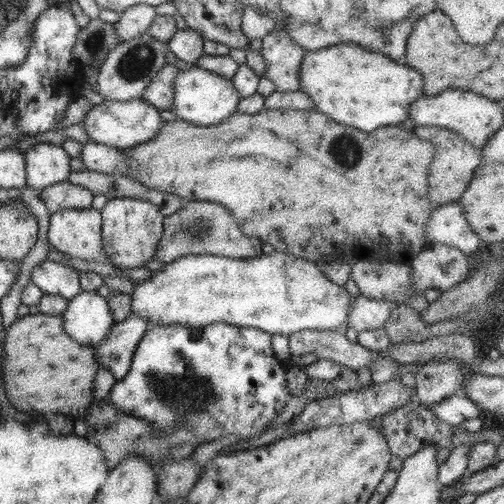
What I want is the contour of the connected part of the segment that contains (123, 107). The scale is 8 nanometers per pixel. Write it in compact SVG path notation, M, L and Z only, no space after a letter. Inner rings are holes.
M135 99L134 101L104 101L99 106L93 106L81 123L90 142L107 144L112 148L131 149L153 139L163 122L158 109L141 99Z

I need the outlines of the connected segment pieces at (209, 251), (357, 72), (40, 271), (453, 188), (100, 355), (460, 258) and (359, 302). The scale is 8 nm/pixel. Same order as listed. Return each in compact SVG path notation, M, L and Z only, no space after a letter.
M185 200L174 214L165 217L155 259L165 263L188 255L248 259L263 254L262 244L264 243L260 239L246 236L242 232L236 217L225 206L210 201Z
M340 44L330 48L324 48L320 51L306 51L302 59L299 70L300 90L307 94L314 104L314 111L324 114L326 117L343 124L344 126L357 128L362 132L372 132L380 127L400 125L407 118L410 118L410 104L416 102L418 97L423 94L423 76L414 68L410 68L404 62L392 60L385 54L379 52L368 52L366 49L357 46L356 44Z
M56 255L35 266L30 280L44 294L62 296L66 300L74 298L83 291L79 283L79 271L59 263Z
M416 126L413 133L420 140L427 140L429 143L432 143L435 148L433 159L429 164L429 171L427 172L430 204L433 208L436 208L443 204L458 201L466 187L470 184L474 171L481 165L482 149L472 146L457 132L446 128Z
M135 314L114 323L107 337L92 346L99 368L107 368L116 381L122 380L130 370L136 345L150 326L143 316Z
M448 245L427 246L408 261L416 295L427 288L446 291L464 282L470 273L471 256Z
M357 296L347 312L347 328L360 331L380 328L387 323L388 318L400 304L390 301L375 301L365 296Z

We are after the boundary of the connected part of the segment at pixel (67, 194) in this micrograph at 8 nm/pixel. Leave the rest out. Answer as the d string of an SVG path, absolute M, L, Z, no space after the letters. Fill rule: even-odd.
M62 181L42 189L40 198L44 201L48 212L74 208L89 209L92 207L94 194L83 186Z

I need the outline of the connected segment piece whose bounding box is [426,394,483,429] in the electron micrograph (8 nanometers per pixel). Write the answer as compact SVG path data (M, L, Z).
M456 394L445 398L441 403L426 406L435 413L436 418L458 429L464 420L480 416L483 408L471 402L464 394Z

